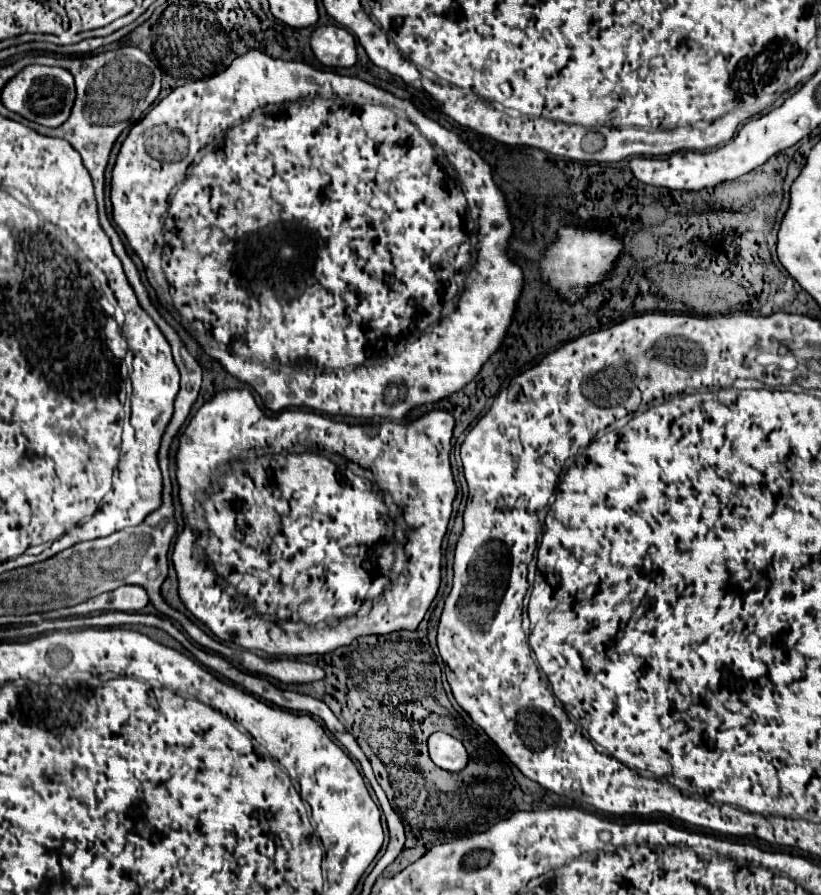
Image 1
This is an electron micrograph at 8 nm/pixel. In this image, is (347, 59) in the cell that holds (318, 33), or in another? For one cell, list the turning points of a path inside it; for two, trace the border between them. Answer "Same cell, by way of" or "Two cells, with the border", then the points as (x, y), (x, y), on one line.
Same cell, by way of (334, 39), (340, 46), (348, 48)

